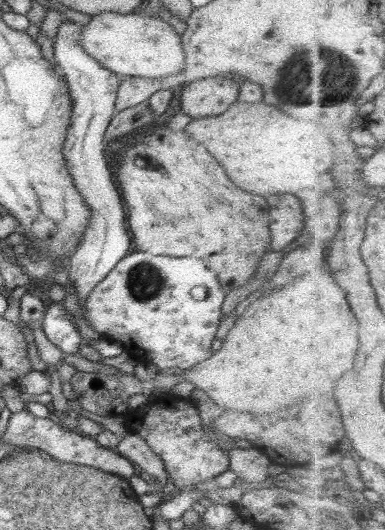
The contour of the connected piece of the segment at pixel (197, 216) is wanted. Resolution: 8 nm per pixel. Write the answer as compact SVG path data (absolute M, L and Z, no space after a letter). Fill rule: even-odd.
M162 126L143 136L141 142L129 147L117 169L121 200L127 210L127 224L133 236L135 251L152 256L200 259L207 269L215 272L224 294L249 284L247 281L255 273L257 264L270 244L271 208L265 204L263 198L239 190L223 174L223 168L207 154L204 146L191 140L184 129L171 131Z

